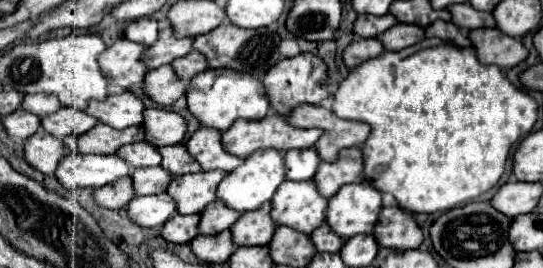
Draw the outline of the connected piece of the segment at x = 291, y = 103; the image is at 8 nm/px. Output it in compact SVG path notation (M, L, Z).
M301 53L273 65L265 75L263 83L271 99L271 107L275 107L281 117L287 117L297 105L305 105L305 103L319 105L323 99L327 99L329 97L327 77L329 77L329 69L321 57L313 53Z

